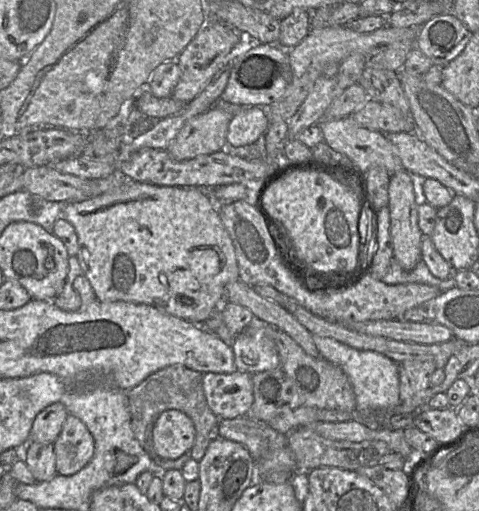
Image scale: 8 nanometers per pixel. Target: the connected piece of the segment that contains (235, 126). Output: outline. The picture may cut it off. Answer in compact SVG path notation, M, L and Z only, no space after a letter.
M246 107L230 120L226 144L229 148L238 148L255 143L268 127L268 119L261 107Z

